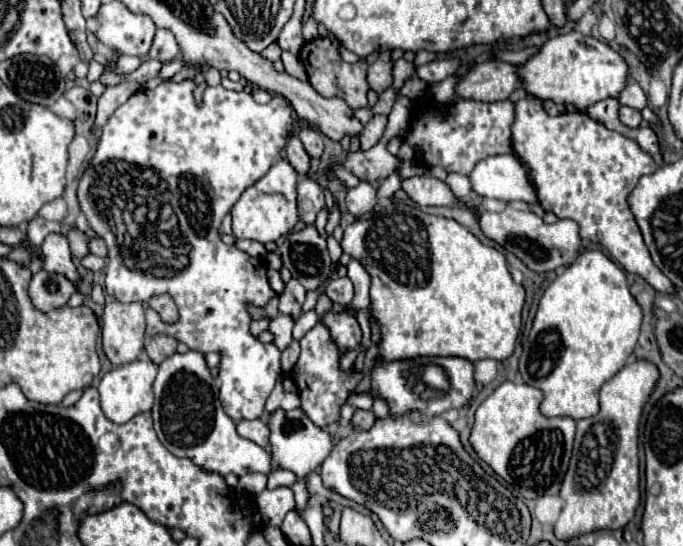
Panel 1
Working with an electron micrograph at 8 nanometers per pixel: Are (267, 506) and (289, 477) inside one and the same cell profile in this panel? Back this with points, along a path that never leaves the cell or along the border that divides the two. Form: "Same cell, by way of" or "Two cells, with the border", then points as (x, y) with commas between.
Two cells, with the border (267, 489), (273, 490), (274, 488), (279, 488), (281, 485), (291, 486)

